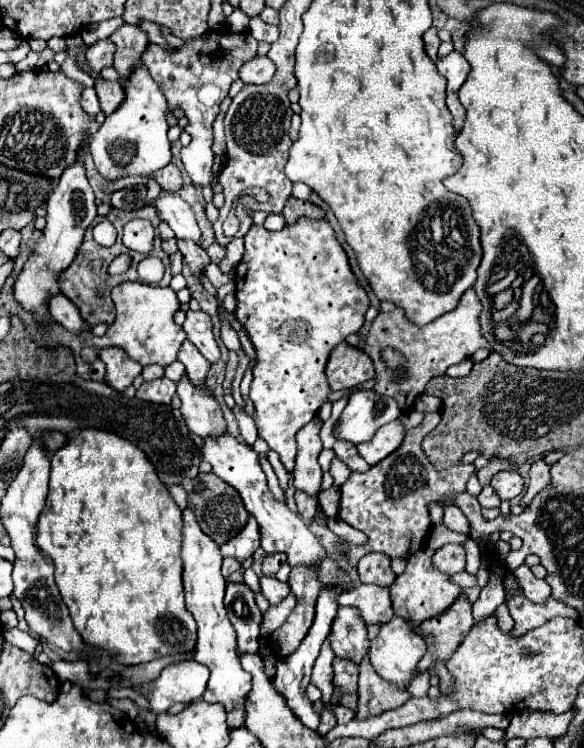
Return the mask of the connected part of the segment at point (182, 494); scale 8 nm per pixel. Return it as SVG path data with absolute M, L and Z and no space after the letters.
M179 484L171 486L169 488L169 492L175 503L178 505L181 511L183 511L188 505L186 491Z

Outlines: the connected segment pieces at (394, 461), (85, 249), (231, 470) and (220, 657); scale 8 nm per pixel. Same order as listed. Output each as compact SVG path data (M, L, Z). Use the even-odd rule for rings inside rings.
M427 413L419 427L407 431L401 449L373 465L367 473L351 473L349 479L341 485L337 517L367 535L367 543L363 545L353 545L341 539L339 549L347 555L351 567L357 567L359 559L373 551L385 553L389 559L409 559L413 553L425 547L425 537L431 533L431 519L427 511L429 503L447 503L449 493L453 495L457 491L465 491L465 483L473 473L473 465L459 465L437 471L423 455L421 441L439 423L439 419L439 413Z
M153 205L141 207L141 209L137 209L137 211L119 211L119 237L117 237L115 245L109 247L109 249L105 249L105 247L101 247L99 243L95 243L95 241L93 241L93 235L91 235L91 227L89 227L87 233L85 233L85 243L81 245L81 249L79 249L75 261L71 263L71 267L69 267L67 271L63 271L63 275L61 275L61 279L59 279L59 281L61 281L61 291L65 293L67 299L73 301L73 305L77 305L81 317L83 317L89 325L105 323L105 325L109 327L109 325L113 323L113 319L115 319L115 305L113 305L113 301L111 301L111 297L109 297L111 289L113 289L115 285L119 285L121 281L125 281L125 279L129 279L129 281L137 281L137 279L139 279L135 269L137 269L137 263L141 261L143 255L141 255L141 253L133 253L133 251L129 251L129 249L121 243L123 225L125 225L127 221L131 221L131 219L137 219L137 217L147 217L147 219L151 219L153 229L157 231L159 217L157 217ZM121 215L123 215L123 217L121 217ZM123 253L127 253L127 255L131 257L131 269L127 271L127 277L119 277L119 275L111 277L111 275L107 275L107 269L109 269L111 261L113 261L115 257L123 255Z
M225 433L217 441L213 441L213 439L205 441L203 459L207 463L211 463L213 473L221 481L225 481L233 489L237 489L247 513L251 517L255 517L255 521L259 525L261 547L267 553L283 551L283 553L287 553L287 563L291 567L315 567L317 577L323 587L337 587L341 591L351 591L353 581L349 579L347 571L335 559L331 559L331 555L325 551L325 547L319 543L319 539L305 527L305 523L293 511L289 511L289 507L285 503L279 503L273 497L273 493L267 487L267 479L261 469L259 459L257 459L257 453L251 447L241 445L237 439L233 439L229 433Z
M191 509L183 511L183 585L185 585L185 607L195 617L199 627L199 639L195 647L193 661L209 667L209 683L203 699L207 703L221 703L227 711L229 727L237 729L245 725L245 701L251 689L251 675L241 669L237 653L237 635L227 619L223 605L225 578L221 575L221 553L211 537L207 537L195 521Z

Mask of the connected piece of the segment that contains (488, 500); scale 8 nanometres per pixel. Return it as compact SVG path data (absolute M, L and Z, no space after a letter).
M487 485L481 493L479 493L479 497L477 497L477 501L479 501L479 505L481 507L499 507L499 497L493 497L495 495L495 491Z

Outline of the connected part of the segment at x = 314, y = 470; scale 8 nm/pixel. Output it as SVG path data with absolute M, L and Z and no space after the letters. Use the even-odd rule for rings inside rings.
M313 419L309 421L309 425L297 431L297 463L293 471L295 487L303 489L315 499L321 491L321 467L317 463L317 457L321 453L319 429L321 429L321 421Z

